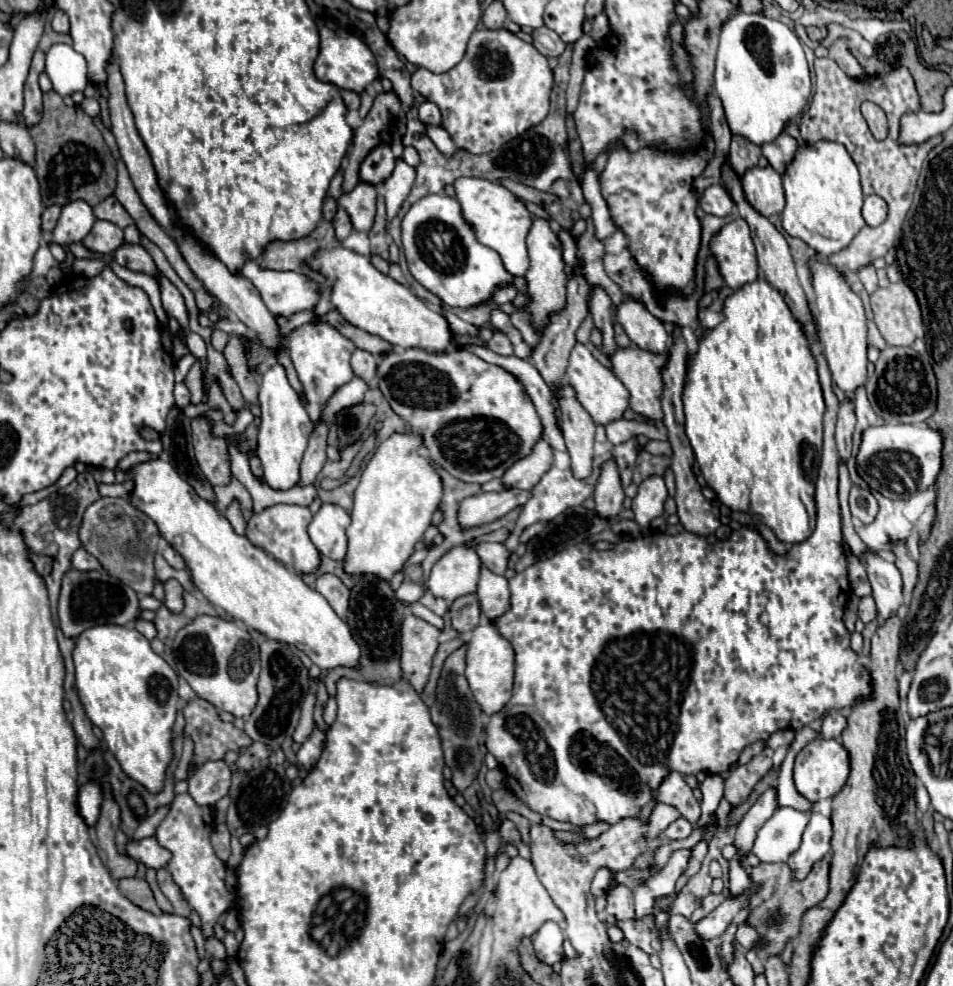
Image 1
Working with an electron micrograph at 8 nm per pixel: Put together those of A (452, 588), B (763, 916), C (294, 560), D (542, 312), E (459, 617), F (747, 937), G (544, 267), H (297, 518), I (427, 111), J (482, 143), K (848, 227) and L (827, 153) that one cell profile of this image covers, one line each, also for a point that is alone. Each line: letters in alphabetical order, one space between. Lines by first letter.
A
B
C H
D G
E
F
I
J
K L

